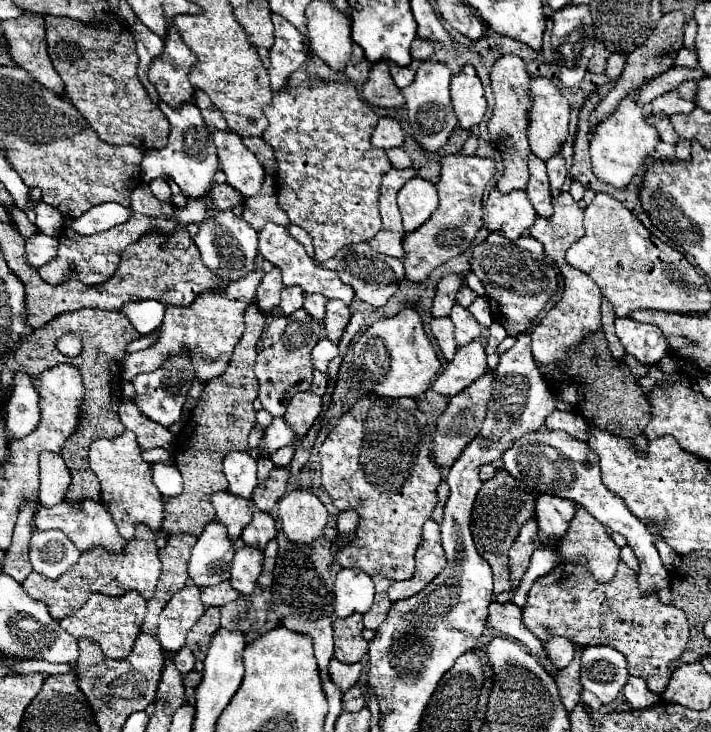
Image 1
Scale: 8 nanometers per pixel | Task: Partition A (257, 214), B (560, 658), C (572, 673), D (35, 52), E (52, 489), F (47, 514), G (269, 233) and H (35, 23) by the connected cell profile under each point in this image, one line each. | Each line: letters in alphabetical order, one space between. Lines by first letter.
A
B
C
D H
E
F
G

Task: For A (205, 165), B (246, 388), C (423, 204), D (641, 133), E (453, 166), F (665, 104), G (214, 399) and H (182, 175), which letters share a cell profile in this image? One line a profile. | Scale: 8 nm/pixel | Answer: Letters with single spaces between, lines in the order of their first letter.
A H
B G
C
D
E
F

